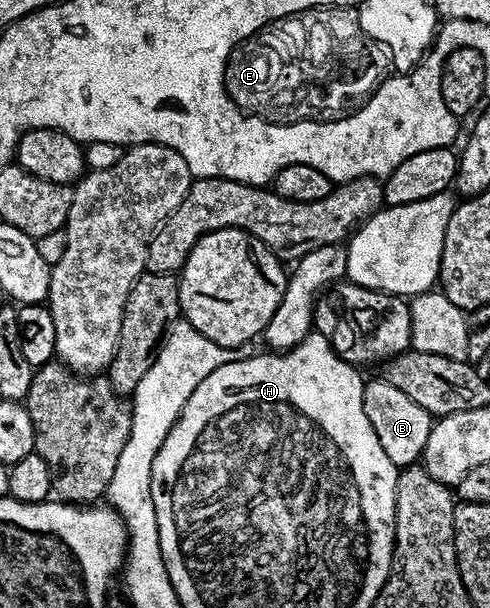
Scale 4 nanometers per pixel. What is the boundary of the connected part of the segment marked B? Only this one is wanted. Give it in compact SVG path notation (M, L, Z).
M384 378L367 379L362 386L364 398L364 414L368 414L368 422L372 422L372 430L376 430L376 438L380 438L380 446L384 446L384 454L392 458L392 462L400 470L417 465L422 459L422 451L428 442L428 434L432 417L425 412L404 390L396 390L392 382Z

